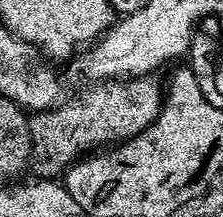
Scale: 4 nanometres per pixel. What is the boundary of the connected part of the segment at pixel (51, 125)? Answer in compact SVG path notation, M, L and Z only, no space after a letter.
M154 77L124 78L122 80L107 80L102 84L95 84L92 90L79 94L76 98L60 101L49 110L32 113L29 118L31 125L31 160L30 165L40 179L55 180L66 171L68 166L79 161L81 156L110 148L120 142L128 142L137 136L149 124L153 124L159 110L163 107L165 97L161 86L154 82Z

